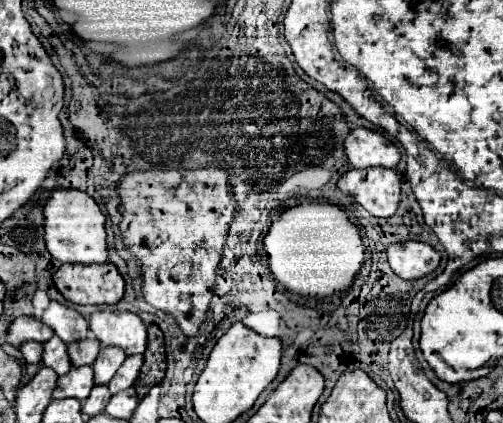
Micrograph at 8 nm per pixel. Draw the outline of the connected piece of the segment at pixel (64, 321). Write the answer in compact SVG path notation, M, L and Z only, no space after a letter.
M51 302L49 308L43 312L41 318L47 326L51 326L55 330L55 334L65 342L77 342L83 340L89 334L89 326L87 320L73 308L67 308L59 302Z

